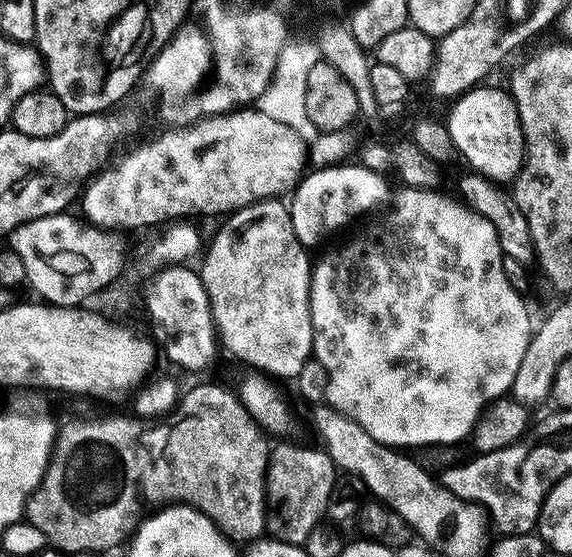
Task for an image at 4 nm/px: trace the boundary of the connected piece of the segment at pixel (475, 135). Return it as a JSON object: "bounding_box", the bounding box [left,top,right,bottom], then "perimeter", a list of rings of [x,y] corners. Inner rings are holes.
{"bounding_box":[447,84,525,184],"perimeter":[[[481,84],[476,88],[462,94],[452,103],[453,111],[447,117],[447,125],[451,132],[451,140],[455,144],[457,154],[465,157],[470,162],[472,169],[484,178],[490,178],[498,184],[512,183],[521,170],[521,164],[525,159],[525,137],[521,131],[521,121],[517,115],[517,105],[513,103],[513,95],[508,89],[496,90],[490,84]]]}

